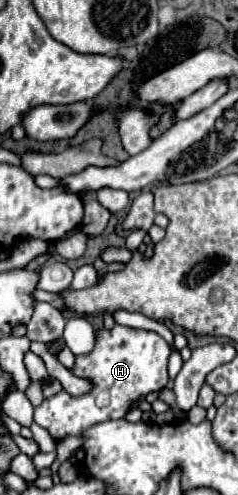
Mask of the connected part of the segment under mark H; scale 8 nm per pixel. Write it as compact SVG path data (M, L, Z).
M118 323L112 329L96 329L94 349L88 355L78 355L74 367L70 369L76 377L88 379L92 389L80 397L74 397L62 389L60 393L44 399L34 409L34 423L48 429L54 441L60 441L106 419L122 419L134 401L166 387L168 359L170 347L158 333L124 327Z

